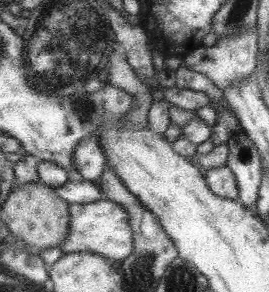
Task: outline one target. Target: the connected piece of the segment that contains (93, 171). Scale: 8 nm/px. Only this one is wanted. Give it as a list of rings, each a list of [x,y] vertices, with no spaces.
[[[87,135],[74,151],[74,167],[85,179],[98,183],[109,167],[107,156],[101,148],[99,135]]]

